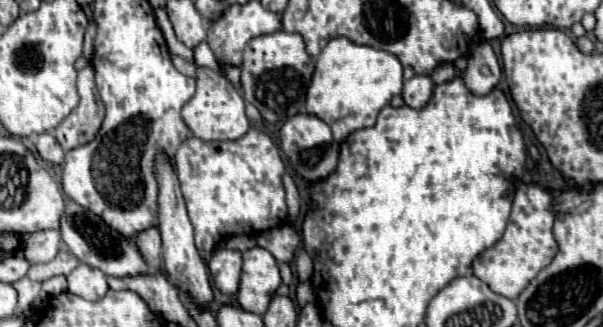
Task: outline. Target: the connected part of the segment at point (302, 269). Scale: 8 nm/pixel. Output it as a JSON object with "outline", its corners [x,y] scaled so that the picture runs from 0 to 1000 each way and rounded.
{"outline":[[[499,761],[489,789],[489,826],[494,859],[511,859],[517,847],[519,801],[504,761]]]}

